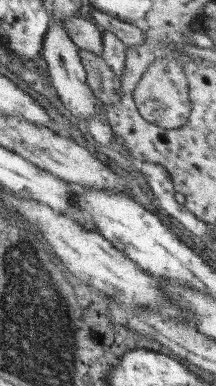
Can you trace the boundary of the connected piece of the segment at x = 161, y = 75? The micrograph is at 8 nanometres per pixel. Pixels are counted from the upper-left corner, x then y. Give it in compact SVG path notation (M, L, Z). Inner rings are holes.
M156 59L148 63L133 90L133 101L140 116L160 128L175 129L183 125L190 114L187 80L176 59Z

